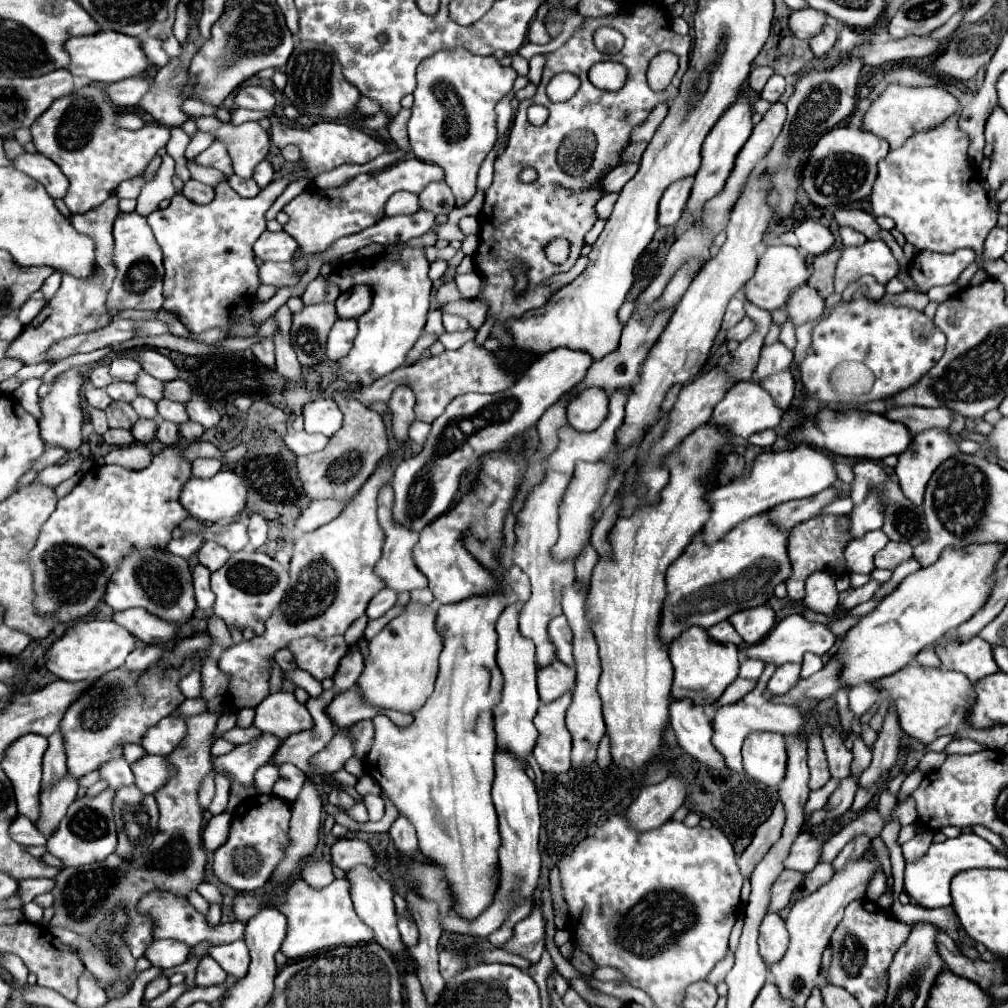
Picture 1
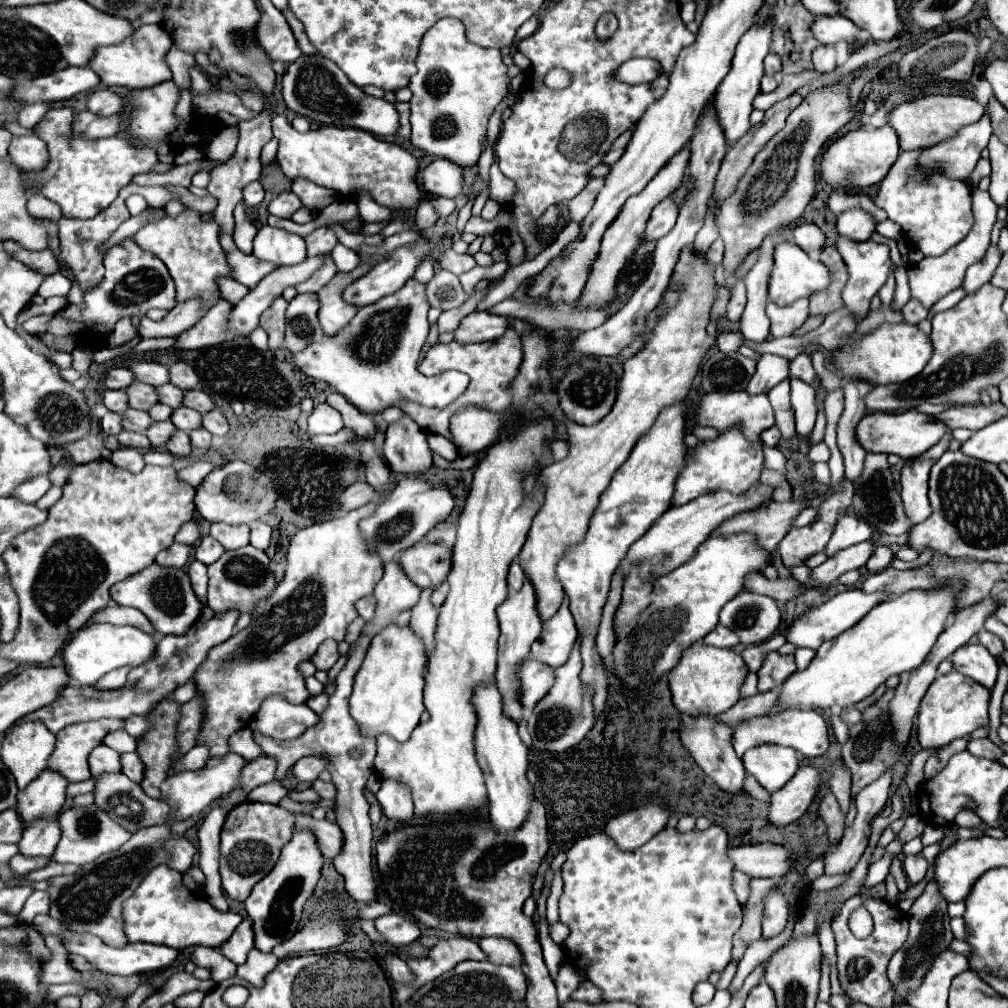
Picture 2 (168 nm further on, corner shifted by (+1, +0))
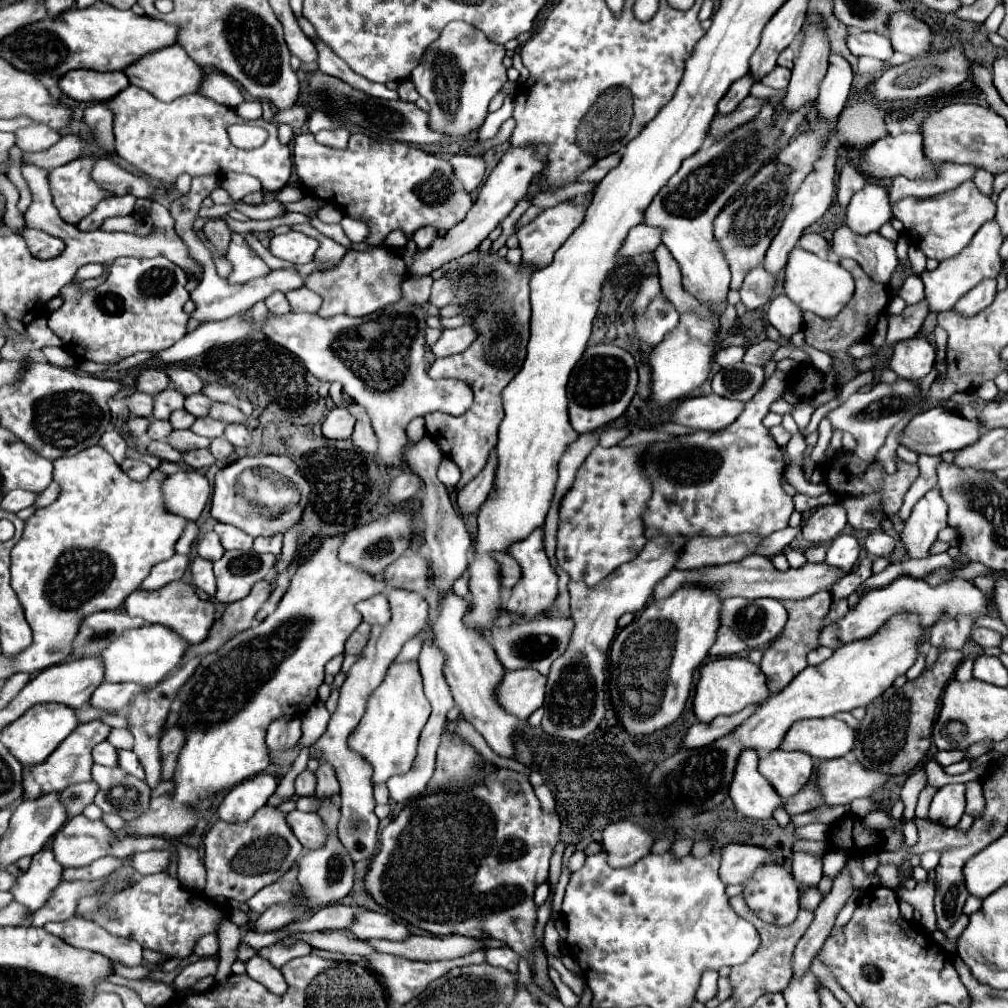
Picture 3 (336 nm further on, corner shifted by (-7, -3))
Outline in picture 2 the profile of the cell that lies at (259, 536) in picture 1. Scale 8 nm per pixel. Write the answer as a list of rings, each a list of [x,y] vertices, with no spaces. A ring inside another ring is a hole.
[[[256,520],[250,524],[250,544],[254,548],[260,548],[260,550],[266,550],[270,546],[270,538],[272,538],[272,530],[266,522],[262,520]]]

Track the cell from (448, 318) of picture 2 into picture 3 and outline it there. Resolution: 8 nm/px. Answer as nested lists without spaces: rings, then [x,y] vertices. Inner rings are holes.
[[[560,203],[552,209],[542,211],[534,221],[518,229],[518,239],[522,247],[522,259],[536,269],[548,265],[556,249],[572,235],[572,231],[582,223],[586,207],[574,207],[570,203]]]

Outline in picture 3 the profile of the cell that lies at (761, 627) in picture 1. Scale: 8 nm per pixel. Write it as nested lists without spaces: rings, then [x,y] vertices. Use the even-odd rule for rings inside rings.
[[[732,597],[722,603],[722,625],[730,627],[750,649],[770,645],[784,629],[788,613],[778,599]]]

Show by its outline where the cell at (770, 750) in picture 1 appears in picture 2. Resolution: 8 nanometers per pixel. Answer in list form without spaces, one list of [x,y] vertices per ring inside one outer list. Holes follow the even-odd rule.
[[[760,744],[750,748],[742,756],[742,762],[744,768],[768,792],[776,792],[778,788],[782,788],[798,770],[798,758],[794,748],[776,744]]]

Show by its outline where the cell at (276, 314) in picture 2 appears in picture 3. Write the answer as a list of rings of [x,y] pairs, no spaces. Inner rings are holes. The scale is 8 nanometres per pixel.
[[[274,291],[270,297],[266,297],[266,307],[276,315],[284,315],[290,311],[290,303],[282,291]]]

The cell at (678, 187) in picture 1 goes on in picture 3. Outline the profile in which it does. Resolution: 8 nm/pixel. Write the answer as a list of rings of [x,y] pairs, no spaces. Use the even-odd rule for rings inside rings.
[[[640,223],[638,227],[634,227],[628,233],[628,237],[620,249],[620,255],[634,257],[640,253],[650,253],[650,251],[654,251],[654,247],[658,243],[662,243],[660,235],[662,235],[662,231],[658,231],[658,227],[650,227],[646,223]]]

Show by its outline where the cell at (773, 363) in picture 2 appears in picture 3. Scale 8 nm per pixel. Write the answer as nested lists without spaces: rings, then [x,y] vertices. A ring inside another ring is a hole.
[[[776,369],[764,389],[746,403],[742,415],[726,427],[726,431],[696,431],[646,445],[640,461],[652,485],[652,497],[642,513],[648,541],[660,535],[726,537],[756,533],[758,537],[768,537],[788,527],[794,503],[782,489],[786,461],[782,449],[762,425],[770,403],[776,401],[784,389],[786,373]]]

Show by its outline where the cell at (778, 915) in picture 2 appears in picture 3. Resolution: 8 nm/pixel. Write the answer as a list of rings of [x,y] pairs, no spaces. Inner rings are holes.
[[[766,863],[762,867],[758,867],[754,871],[754,875],[742,883],[742,893],[740,893],[746,901],[746,905],[750,907],[750,911],[764,923],[772,923],[772,925],[788,925],[796,919],[800,905],[800,891],[798,891],[798,883],[792,875],[792,871],[788,871],[784,865],[780,863]]]

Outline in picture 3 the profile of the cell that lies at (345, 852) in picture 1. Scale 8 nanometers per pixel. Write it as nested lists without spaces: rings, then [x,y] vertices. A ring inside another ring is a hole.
[[[294,809],[286,815],[286,823],[294,831],[296,839],[304,845],[304,849],[322,847],[322,843],[326,841],[326,827],[316,813],[302,813]]]

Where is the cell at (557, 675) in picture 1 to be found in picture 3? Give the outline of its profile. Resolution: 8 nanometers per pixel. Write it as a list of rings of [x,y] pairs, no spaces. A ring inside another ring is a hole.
[[[506,671],[496,687],[498,705],[518,719],[528,719],[544,701],[546,677],[538,671]]]

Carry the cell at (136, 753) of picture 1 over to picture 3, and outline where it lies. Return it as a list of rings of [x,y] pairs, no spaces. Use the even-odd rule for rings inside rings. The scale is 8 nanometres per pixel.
[[[112,729],[108,735],[108,741],[116,749],[132,749],[132,745],[134,745],[134,737],[130,735],[128,729]]]

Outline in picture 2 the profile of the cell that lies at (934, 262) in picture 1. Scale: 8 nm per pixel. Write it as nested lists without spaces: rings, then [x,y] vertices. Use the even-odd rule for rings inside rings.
[[[974,190],[972,196],[972,204],[974,204],[974,232],[970,232],[970,236],[966,236],[962,242],[958,242],[954,248],[950,248],[950,252],[944,252],[942,256],[930,256],[930,258],[922,258],[918,264],[912,264],[908,268],[908,278],[910,278],[910,290],[912,290],[912,298],[920,300],[926,308],[930,308],[932,304],[936,304],[942,296],[946,296],[948,292],[952,292],[954,288],[958,288],[964,280],[964,272],[970,264],[978,262],[986,248],[990,246],[990,232],[992,226],[996,222],[996,204],[990,198],[988,192],[982,190]]]

